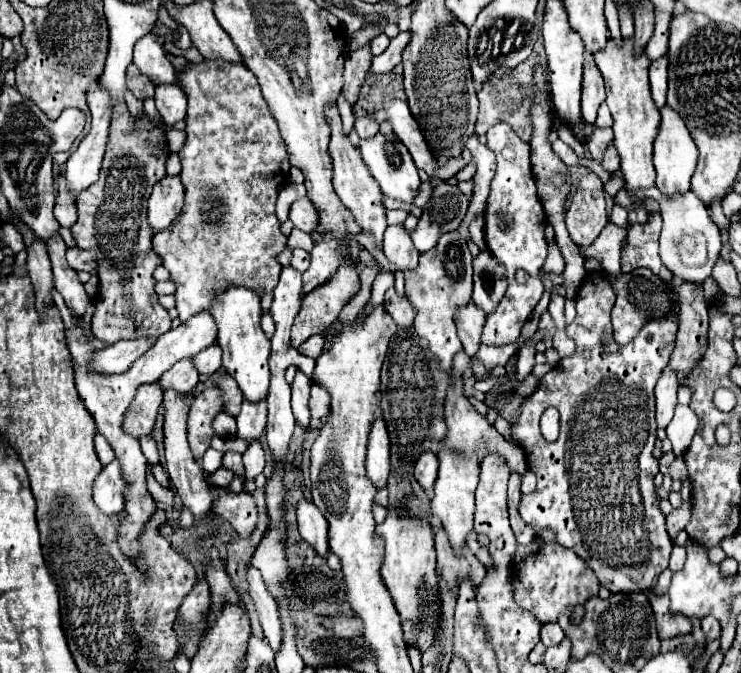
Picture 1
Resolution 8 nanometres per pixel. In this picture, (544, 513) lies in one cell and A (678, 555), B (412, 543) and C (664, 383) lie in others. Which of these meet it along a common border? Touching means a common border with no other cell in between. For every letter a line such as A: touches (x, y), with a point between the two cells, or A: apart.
A: touches (669, 556)
B: apart
C: touches (655, 398)

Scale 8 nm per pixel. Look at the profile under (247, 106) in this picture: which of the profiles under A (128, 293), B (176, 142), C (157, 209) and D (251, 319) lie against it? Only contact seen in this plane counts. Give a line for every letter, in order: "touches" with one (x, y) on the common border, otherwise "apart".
A: touches (154, 251)
B: touches (184, 142)
C: touches (180, 209)
D: touches (229, 288)

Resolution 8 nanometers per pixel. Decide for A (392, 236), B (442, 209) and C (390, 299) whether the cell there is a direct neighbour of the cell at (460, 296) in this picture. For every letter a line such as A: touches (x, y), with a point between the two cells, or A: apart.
A: touches (416, 265)
B: touches (438, 240)
C: touches (411, 307)

